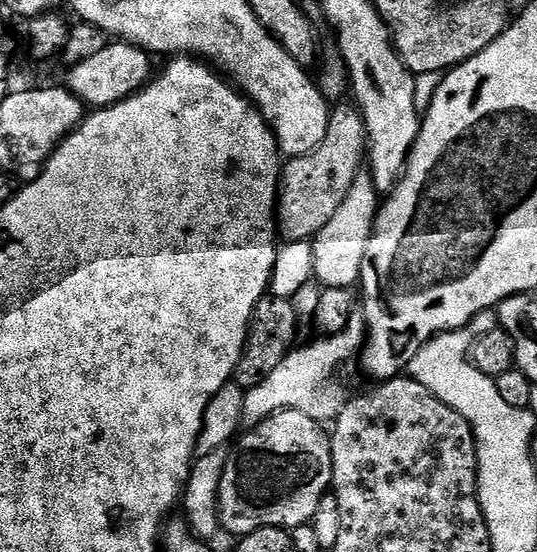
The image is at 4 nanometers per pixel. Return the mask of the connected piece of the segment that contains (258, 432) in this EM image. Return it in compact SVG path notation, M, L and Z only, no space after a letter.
M303 412L273 414L242 433L232 447L219 484L221 530L244 536L261 526L308 526L332 485L333 443L326 427Z

